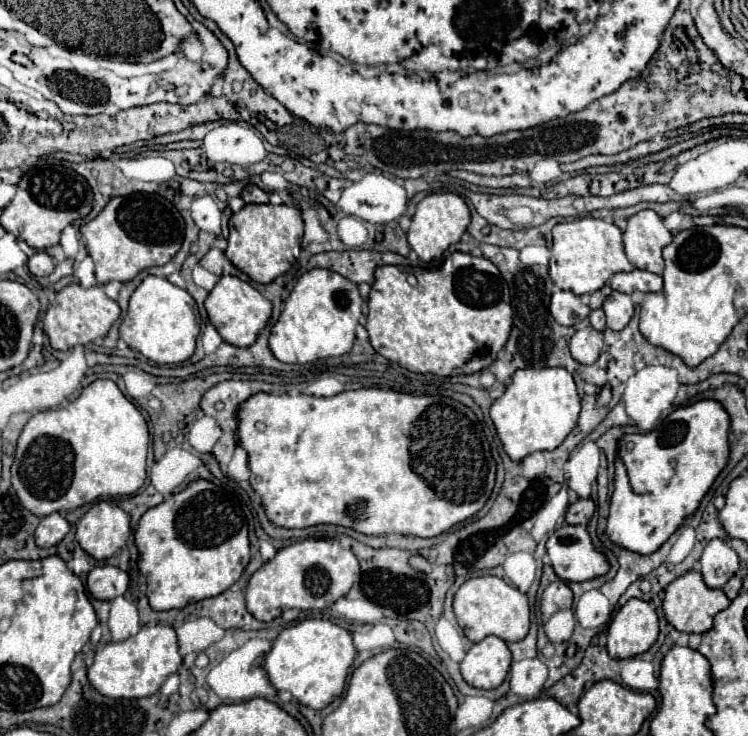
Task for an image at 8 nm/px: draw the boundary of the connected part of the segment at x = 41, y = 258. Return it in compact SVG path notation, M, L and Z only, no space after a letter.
M38 251L36 255L32 255L28 259L28 269L34 277L44 277L44 275L50 275L54 271L54 259L50 255L46 255L44 251Z

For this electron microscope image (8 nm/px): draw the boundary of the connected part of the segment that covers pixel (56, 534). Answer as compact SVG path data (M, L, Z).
M52 513L48 517L44 517L36 529L36 545L38 547L52 547L52 545L58 545L66 533L70 531L70 525L68 521L64 519L64 515L60 513Z

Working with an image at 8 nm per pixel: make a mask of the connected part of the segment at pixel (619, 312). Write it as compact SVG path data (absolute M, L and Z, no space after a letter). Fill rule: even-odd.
M612 291L602 305L606 313L606 325L612 331L622 331L634 315L634 305L626 293Z

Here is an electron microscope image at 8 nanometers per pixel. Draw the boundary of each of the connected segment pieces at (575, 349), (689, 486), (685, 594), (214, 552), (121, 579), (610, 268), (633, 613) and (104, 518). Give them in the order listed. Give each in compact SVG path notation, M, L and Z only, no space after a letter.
M586 327L586 329L580 329L572 335L570 339L570 353L572 357L582 363L582 365L592 365L602 349L604 349L604 339L602 339L602 333L598 333L596 329L592 327Z
M708 399L696 401L686 407L678 407L660 423L658 429L642 435L624 435L618 443L618 455L624 461L632 491L636 495L642 495L644 499L628 503L628 507L612 507L610 503L606 535L618 547L648 555L654 553L682 525L686 515L692 515L698 509L714 479L724 469L728 461L728 413L724 413L724 409L716 405L716 401Z
M688 571L686 575L672 581L666 587L664 601L662 601L662 609L664 609L668 623L674 625L678 631L684 631L684 633L706 633L706 631L710 631L714 615L720 613L722 609L726 609L728 605L730 605L728 597L720 589L706 587L706 583L698 571Z
M198 479L192 481L184 491L176 493L168 501L148 509L134 533L138 549L138 569L148 583L148 601L154 611L182 609L190 603L216 597L234 585L250 561L250 543L248 543L248 525L240 509L238 499L216 487L210 481Z
M102 565L102 567L94 567L88 573L86 579L86 587L90 591L90 595L94 599L114 599L126 593L128 589L128 575L118 569L118 567L110 567L110 565Z
M580 217L568 223L558 223L552 229L552 235L554 235L554 247L552 247L554 261L550 265L549 277L552 277L552 281L564 291L572 291L574 295L594 293L614 273L634 269L624 253L622 231L610 221Z
M630 599L608 627L606 649L612 659L628 659L648 651L658 639L658 615L648 601Z
M110 501L94 503L76 525L76 541L94 559L102 561L126 547L130 515Z

